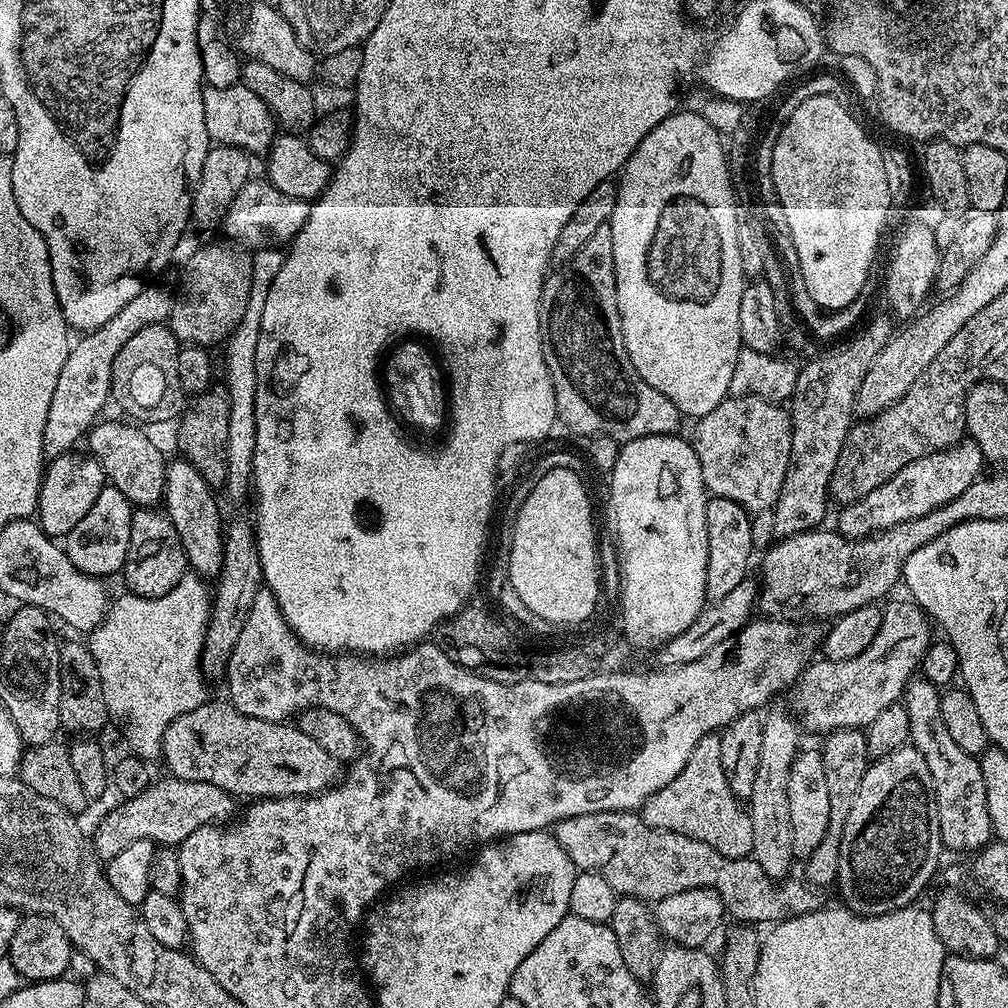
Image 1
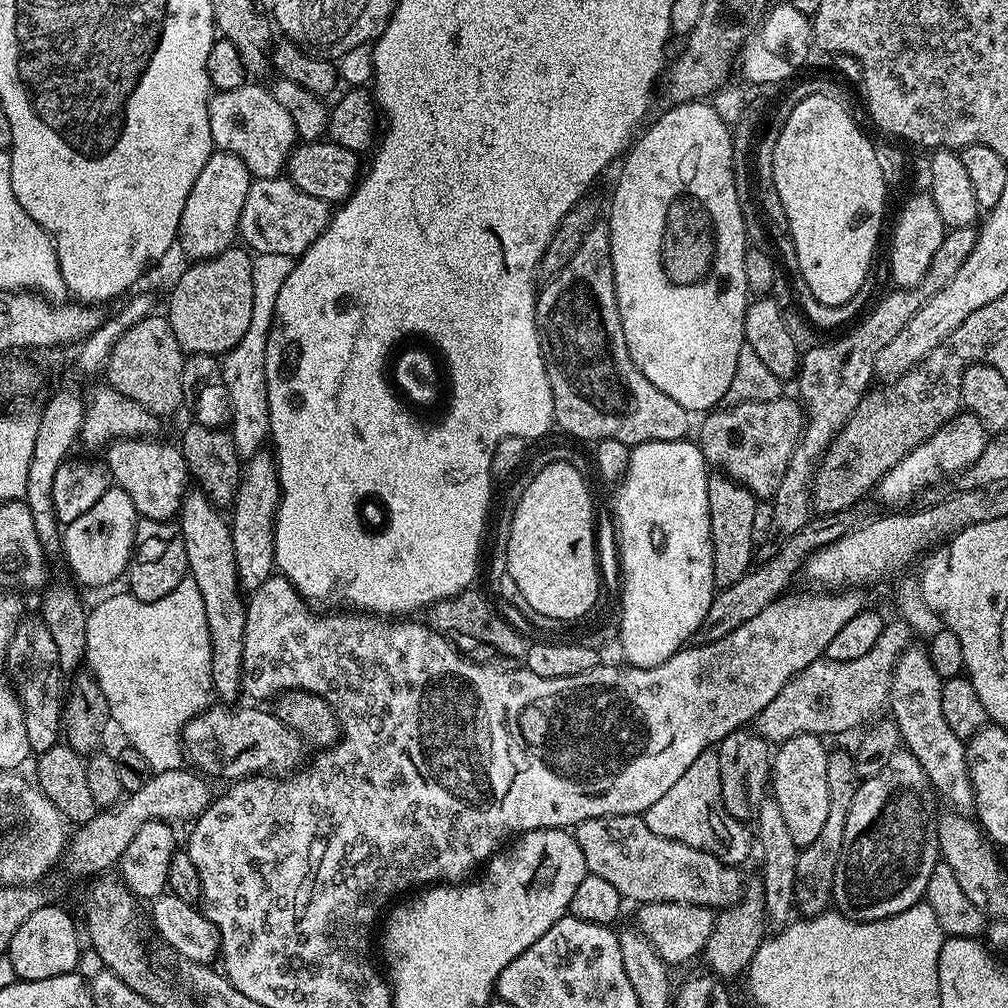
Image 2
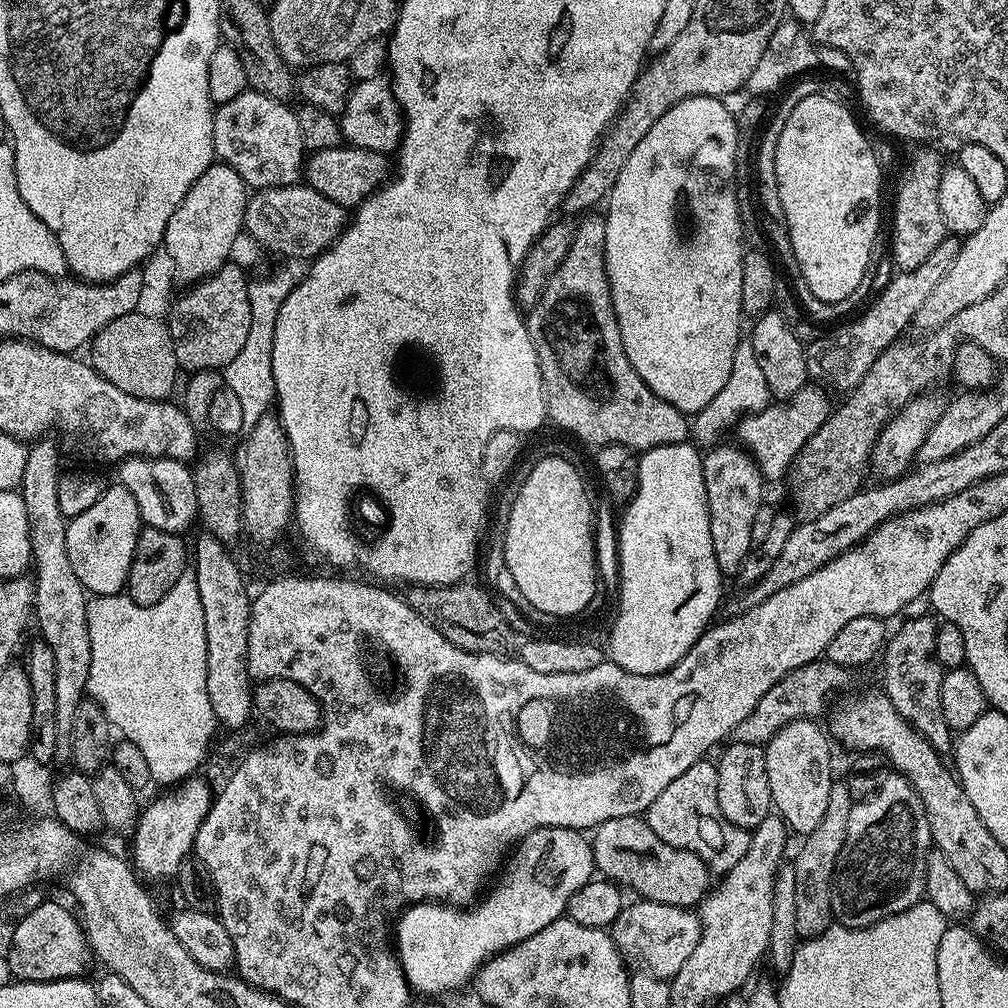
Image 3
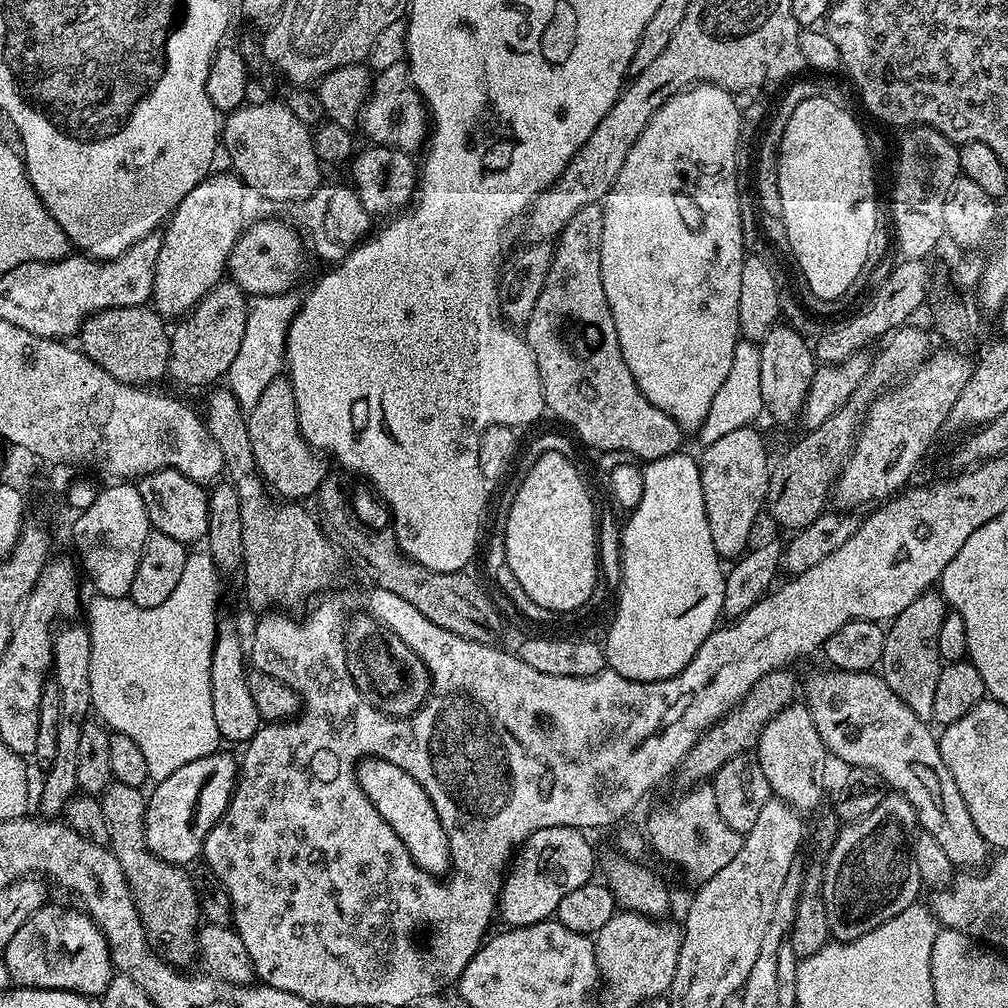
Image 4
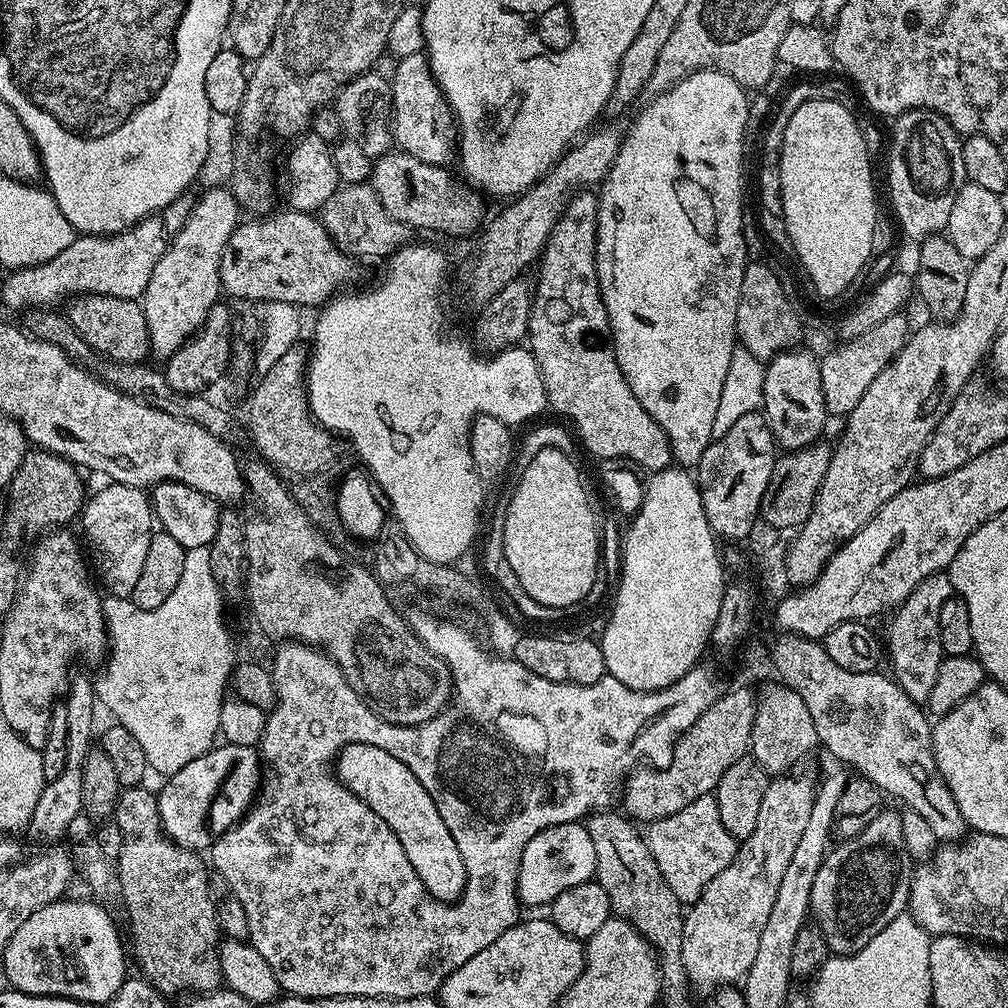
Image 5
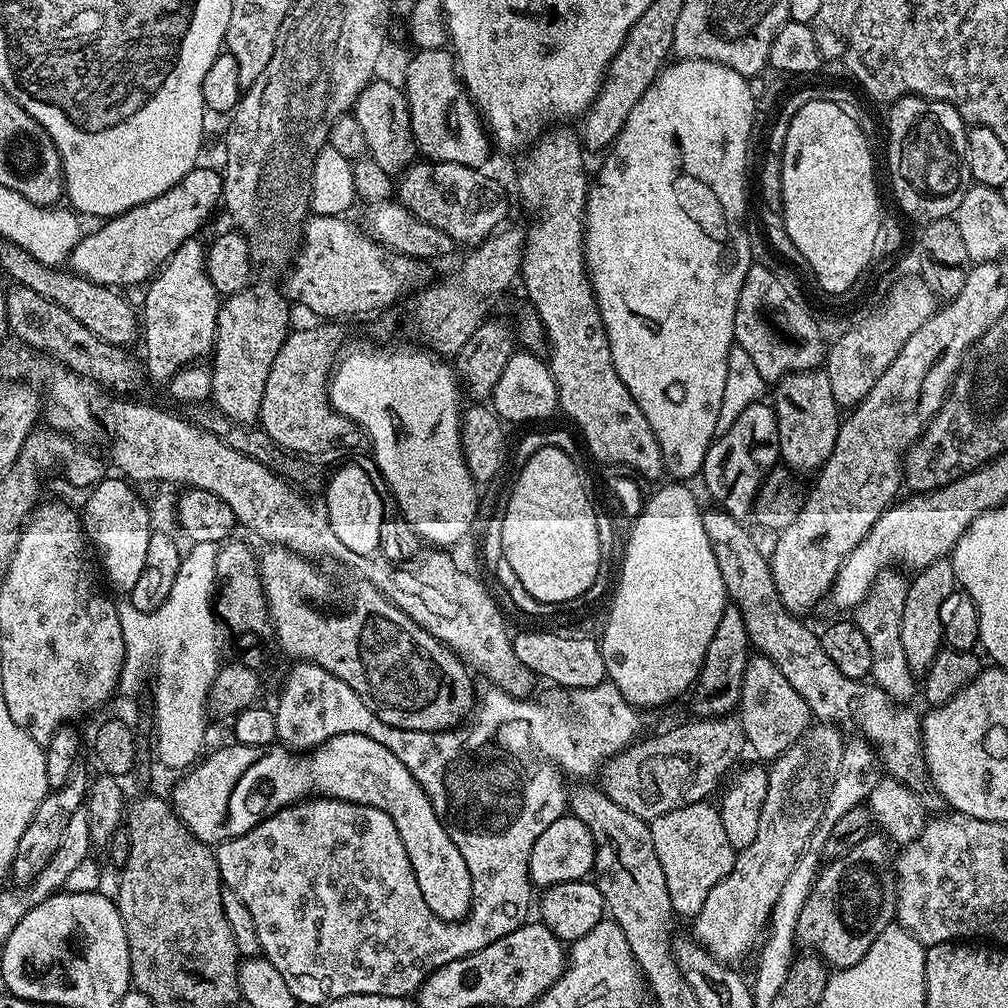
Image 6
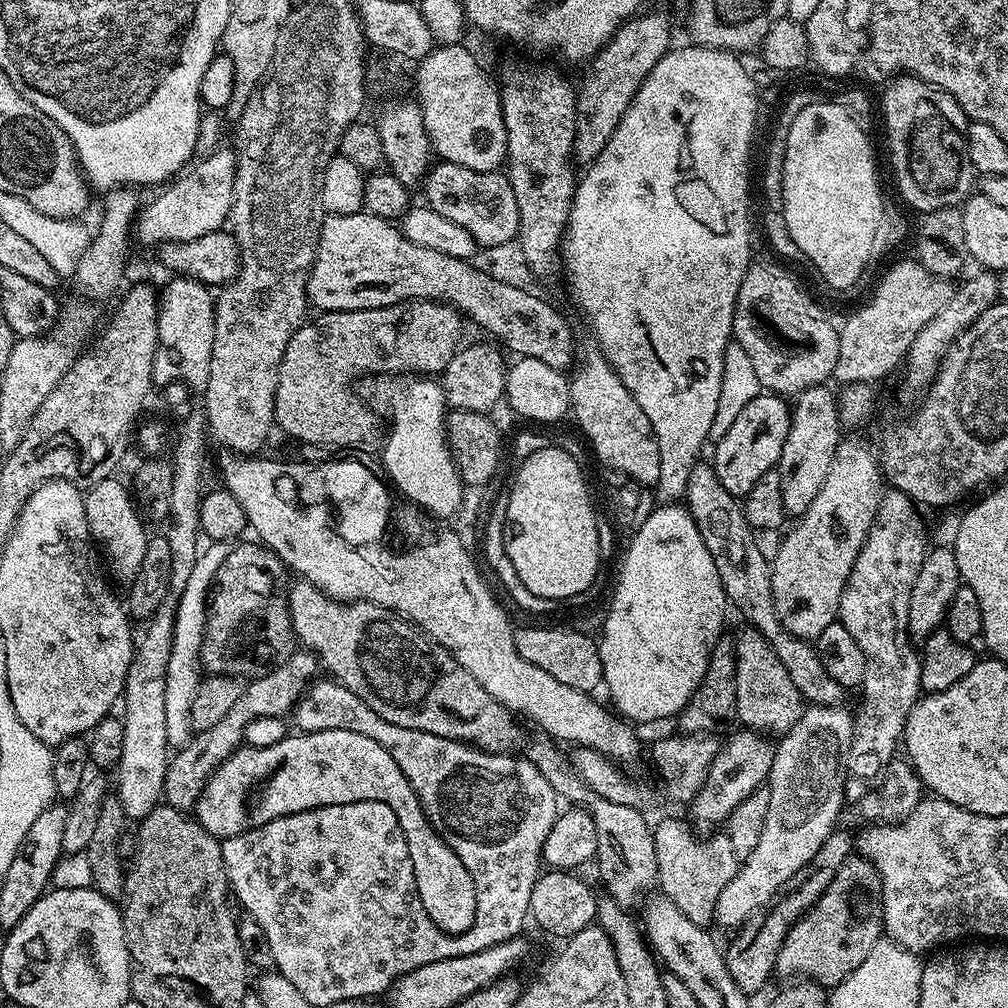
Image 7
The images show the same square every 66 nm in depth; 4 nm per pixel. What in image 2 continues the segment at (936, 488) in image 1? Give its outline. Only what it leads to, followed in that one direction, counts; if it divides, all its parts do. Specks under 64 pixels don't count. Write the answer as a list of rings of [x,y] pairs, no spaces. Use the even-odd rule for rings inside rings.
[[[961,411],[954,419],[948,420],[933,434],[929,440],[924,440],[914,450],[910,450],[903,458],[883,476],[880,483],[874,489],[877,496],[884,504],[896,504],[892,506],[908,506],[915,492],[936,484],[939,480],[955,478],[974,462],[978,462],[978,454],[988,445],[989,437],[986,435],[986,427],[971,412]]]

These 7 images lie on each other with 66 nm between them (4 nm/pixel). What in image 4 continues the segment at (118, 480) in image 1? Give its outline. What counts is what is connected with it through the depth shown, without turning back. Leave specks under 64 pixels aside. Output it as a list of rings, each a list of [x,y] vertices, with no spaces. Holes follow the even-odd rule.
[[[173,468],[151,472],[139,477],[138,487],[142,494],[142,502],[146,502],[146,514],[149,525],[162,534],[170,534],[185,546],[196,546],[208,534],[208,492],[205,485],[196,480],[186,478]]]

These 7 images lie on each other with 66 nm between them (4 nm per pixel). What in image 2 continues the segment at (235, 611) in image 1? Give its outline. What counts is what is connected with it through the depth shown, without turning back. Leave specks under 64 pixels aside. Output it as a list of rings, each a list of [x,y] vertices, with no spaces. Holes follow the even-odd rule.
[[[261,450],[246,460],[240,474],[240,485],[230,505],[230,527],[234,544],[234,562],[241,589],[251,594],[262,582],[274,574],[274,530],[276,508],[280,505],[280,479],[276,477],[276,462],[273,453]]]

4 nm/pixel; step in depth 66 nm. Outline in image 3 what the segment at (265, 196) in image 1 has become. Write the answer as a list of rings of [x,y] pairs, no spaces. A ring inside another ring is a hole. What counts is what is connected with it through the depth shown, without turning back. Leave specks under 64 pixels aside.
[[[297,182],[281,188],[262,188],[248,197],[244,226],[264,248],[277,252],[280,258],[311,261],[336,243],[346,227],[346,210],[326,194]]]

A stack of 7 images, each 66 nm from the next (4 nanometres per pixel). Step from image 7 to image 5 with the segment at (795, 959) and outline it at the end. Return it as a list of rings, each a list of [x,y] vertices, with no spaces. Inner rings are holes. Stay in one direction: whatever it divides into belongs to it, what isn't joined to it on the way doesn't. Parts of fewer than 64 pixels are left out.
[[[881,810],[862,830],[862,834],[851,836],[849,840],[837,843],[824,857],[822,866],[818,866],[818,874],[814,877],[814,890],[810,890],[810,916],[816,927],[822,930],[822,938],[826,938],[826,946],[829,953],[838,956],[852,956],[882,926],[894,922],[907,909],[908,895],[912,885],[914,875],[914,860],[908,855],[908,847],[902,838],[902,822],[900,821],[900,812],[887,812]]]

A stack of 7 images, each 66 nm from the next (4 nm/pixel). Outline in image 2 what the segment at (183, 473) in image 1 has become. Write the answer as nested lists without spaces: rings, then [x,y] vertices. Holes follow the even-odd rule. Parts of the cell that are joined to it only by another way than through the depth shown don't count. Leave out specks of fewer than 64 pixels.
[[[199,490],[184,493],[184,501],[178,513],[182,542],[186,542],[188,575],[194,578],[198,594],[202,594],[202,606],[206,606],[206,622],[210,630],[212,647],[212,691],[220,702],[236,702],[241,699],[242,646],[246,626],[245,597],[234,562],[232,530],[227,519],[220,517],[217,505],[208,500],[208,495]]]

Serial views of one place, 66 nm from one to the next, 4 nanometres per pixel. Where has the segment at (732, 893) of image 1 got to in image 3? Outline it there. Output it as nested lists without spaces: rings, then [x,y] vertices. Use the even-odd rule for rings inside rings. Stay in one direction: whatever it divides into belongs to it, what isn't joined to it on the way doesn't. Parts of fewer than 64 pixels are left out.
[[[640,816],[610,818],[597,824],[590,843],[595,871],[625,889],[633,888],[635,895],[645,900],[695,909],[713,887],[713,877],[702,858],[662,842]]]

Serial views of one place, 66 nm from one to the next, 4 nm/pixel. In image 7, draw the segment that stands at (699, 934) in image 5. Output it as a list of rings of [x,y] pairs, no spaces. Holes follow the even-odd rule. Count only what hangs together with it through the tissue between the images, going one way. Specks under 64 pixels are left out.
[[[814,704],[805,707],[804,713],[798,718],[798,722],[794,722],[792,729],[779,737],[775,745],[772,769],[766,781],[770,790],[770,810],[766,810],[762,835],[758,838],[758,846],[754,846],[754,850],[743,857],[739,870],[726,885],[726,890],[718,894],[715,918],[717,925],[721,924],[724,928],[732,928],[731,930],[743,928],[757,913],[767,909],[777,899],[781,889],[791,885],[811,865],[814,854],[818,854],[822,842],[826,842],[826,838],[837,827],[836,819],[846,807],[844,779],[848,773],[848,751],[852,745],[853,727],[853,713],[848,713],[844,706]]]

